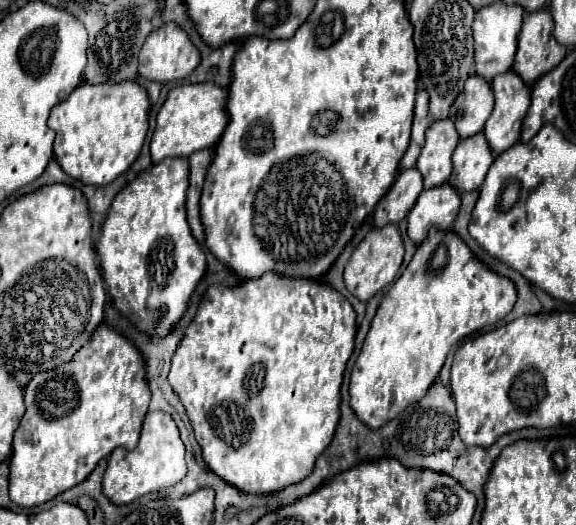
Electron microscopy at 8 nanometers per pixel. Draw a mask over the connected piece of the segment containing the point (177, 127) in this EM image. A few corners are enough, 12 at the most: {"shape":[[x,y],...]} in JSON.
{"shape":[[178,85],[158,111],[152,163],[212,149],[226,89]]}

